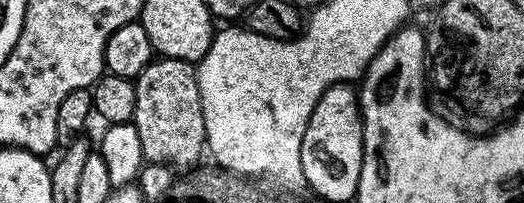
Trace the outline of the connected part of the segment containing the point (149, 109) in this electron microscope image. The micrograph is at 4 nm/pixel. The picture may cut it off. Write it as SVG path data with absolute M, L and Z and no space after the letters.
M159 56L139 73L134 83L137 108L133 121L137 136L141 136L144 159L179 172L190 171L200 161L198 158L205 154L207 145L196 67L185 60Z

